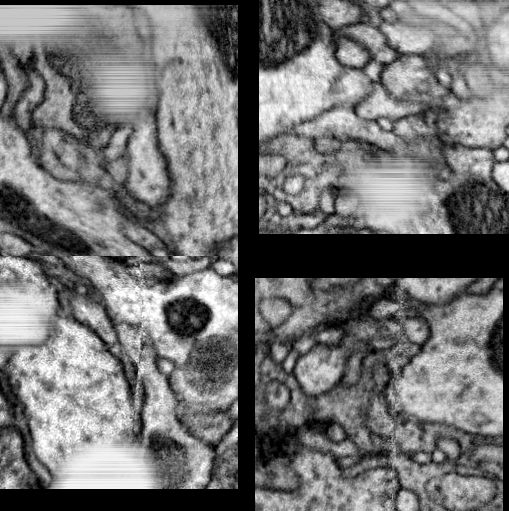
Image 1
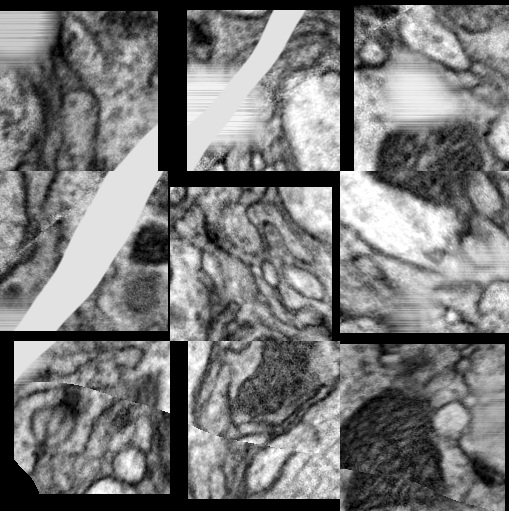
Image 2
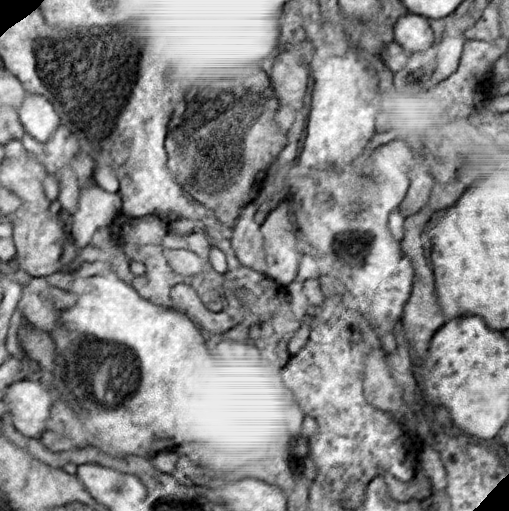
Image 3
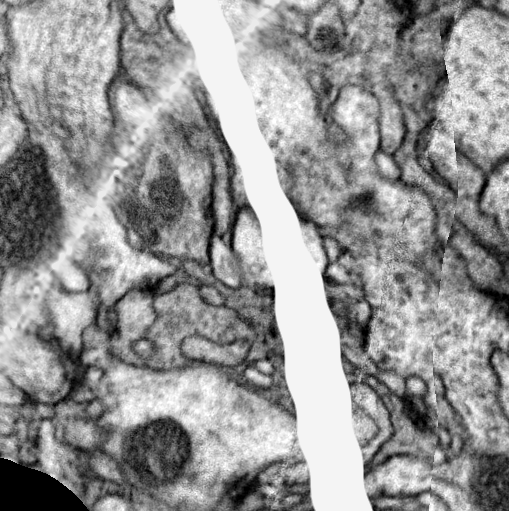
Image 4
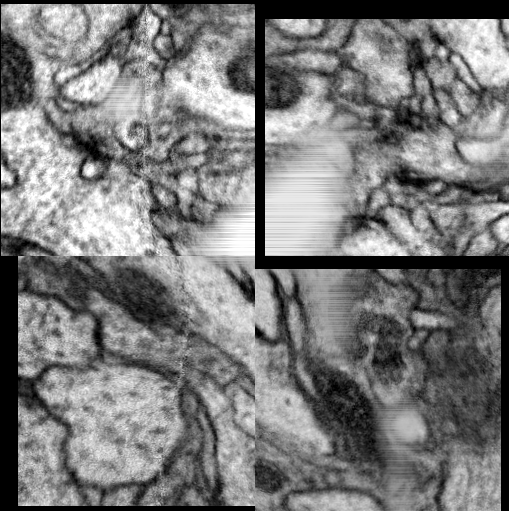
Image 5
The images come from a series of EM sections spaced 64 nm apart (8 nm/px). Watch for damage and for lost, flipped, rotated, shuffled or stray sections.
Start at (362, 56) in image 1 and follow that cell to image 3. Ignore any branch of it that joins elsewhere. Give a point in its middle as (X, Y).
(63, 299)

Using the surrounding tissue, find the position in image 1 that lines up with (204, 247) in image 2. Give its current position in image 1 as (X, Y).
(209, 262)

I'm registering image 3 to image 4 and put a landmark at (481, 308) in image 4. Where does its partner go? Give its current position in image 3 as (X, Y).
(387, 432)

